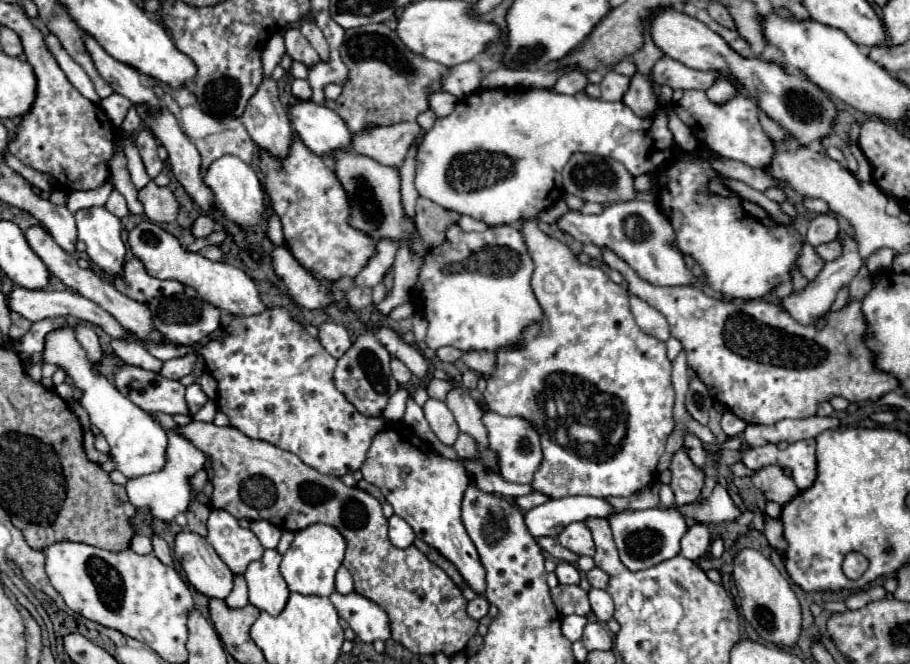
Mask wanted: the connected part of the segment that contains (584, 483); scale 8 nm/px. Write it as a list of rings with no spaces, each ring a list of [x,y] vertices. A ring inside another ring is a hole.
[[[524,219],[522,221],[522,237],[524,237],[524,243],[528,247],[528,253],[534,261],[534,275],[532,275],[532,291],[544,311],[544,317],[540,321],[534,321],[532,325],[528,325],[520,337],[520,343],[514,345],[514,347],[500,347],[496,351],[496,367],[490,375],[486,375],[486,391],[484,391],[484,401],[486,405],[490,407],[490,411],[496,411],[500,415],[518,415],[518,417],[524,417],[532,423],[532,427],[538,431],[540,435],[540,441],[542,441],[542,463],[540,467],[536,469],[536,475],[534,475],[534,481],[532,481],[532,487],[538,491],[538,493],[544,493],[548,497],[568,497],[568,495],[590,495],[590,497],[630,497],[642,489],[646,489],[648,485],[656,483],[658,479],[658,473],[656,473],[656,467],[658,467],[658,459],[660,455],[664,453],[664,447],[666,447],[666,439],[672,435],[674,431],[674,413],[672,413],[672,407],[674,407],[674,389],[672,389],[672,383],[670,383],[670,373],[672,373],[672,363],[668,361],[666,357],[666,343],[656,339],[656,337],[650,337],[646,335],[644,331],[640,331],[640,327],[634,323],[634,317],[632,317],[632,311],[630,311],[630,305],[628,305],[628,291],[622,287],[622,285],[616,285],[600,267],[590,267],[590,265],[584,265],[584,263],[578,263],[576,255],[566,247],[562,245],[560,241],[548,237],[546,233],[540,231],[538,227],[538,219]],[[572,423],[580,423],[580,425],[586,425],[586,427],[594,427],[598,431],[598,443],[596,441],[584,441],[584,443],[578,443],[578,441],[568,441],[568,427]]]

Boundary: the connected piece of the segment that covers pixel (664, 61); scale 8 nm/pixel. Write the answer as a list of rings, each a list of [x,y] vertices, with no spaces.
[[[666,55],[654,63],[650,75],[656,83],[672,89],[708,89],[718,77],[716,71],[694,71]]]

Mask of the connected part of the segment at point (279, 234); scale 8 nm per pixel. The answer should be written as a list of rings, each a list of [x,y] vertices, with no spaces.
[[[271,212],[270,214],[266,214],[265,221],[267,225],[267,237],[276,246],[282,245],[284,243],[284,236],[278,216],[274,212]]]

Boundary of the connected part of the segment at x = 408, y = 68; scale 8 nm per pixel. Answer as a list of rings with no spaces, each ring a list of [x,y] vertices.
[[[384,23],[348,29],[340,47],[340,57],[348,65],[348,79],[344,81],[344,91],[336,99],[336,113],[346,121],[352,133],[368,123],[392,125],[414,121],[418,113],[428,109],[428,93],[440,91],[440,77],[446,73],[444,65],[428,61],[422,55],[412,55]]]

